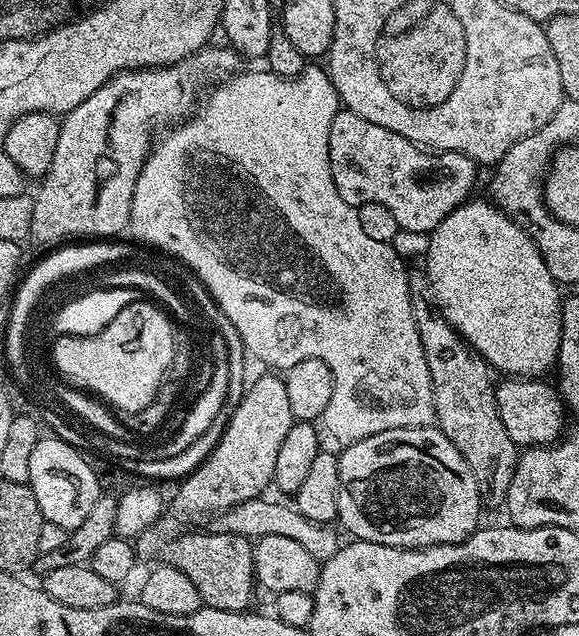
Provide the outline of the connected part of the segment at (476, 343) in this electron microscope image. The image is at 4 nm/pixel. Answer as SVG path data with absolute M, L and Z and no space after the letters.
M467 201L461 203L452 213L448 213L448 217L444 217L444 221L440 221L440 225L435 231L429 232L428 240L430 244L426 247L426 264L424 270L426 278L430 280L430 291L432 292L432 302L439 315L443 315L447 321L452 324L462 338L470 344L476 354L482 356L495 372L501 373L506 377L542 377L545 371L555 366L558 361L558 350L560 349L560 337L562 336L562 300L563 292L560 285L552 277L552 273L548 273L548 265L544 265L544 257L540 257L540 249L536 249L536 245L530 240L530 234L522 227L517 227L513 221L508 218L499 207L494 206L489 201L483 203L474 203L475 201Z

